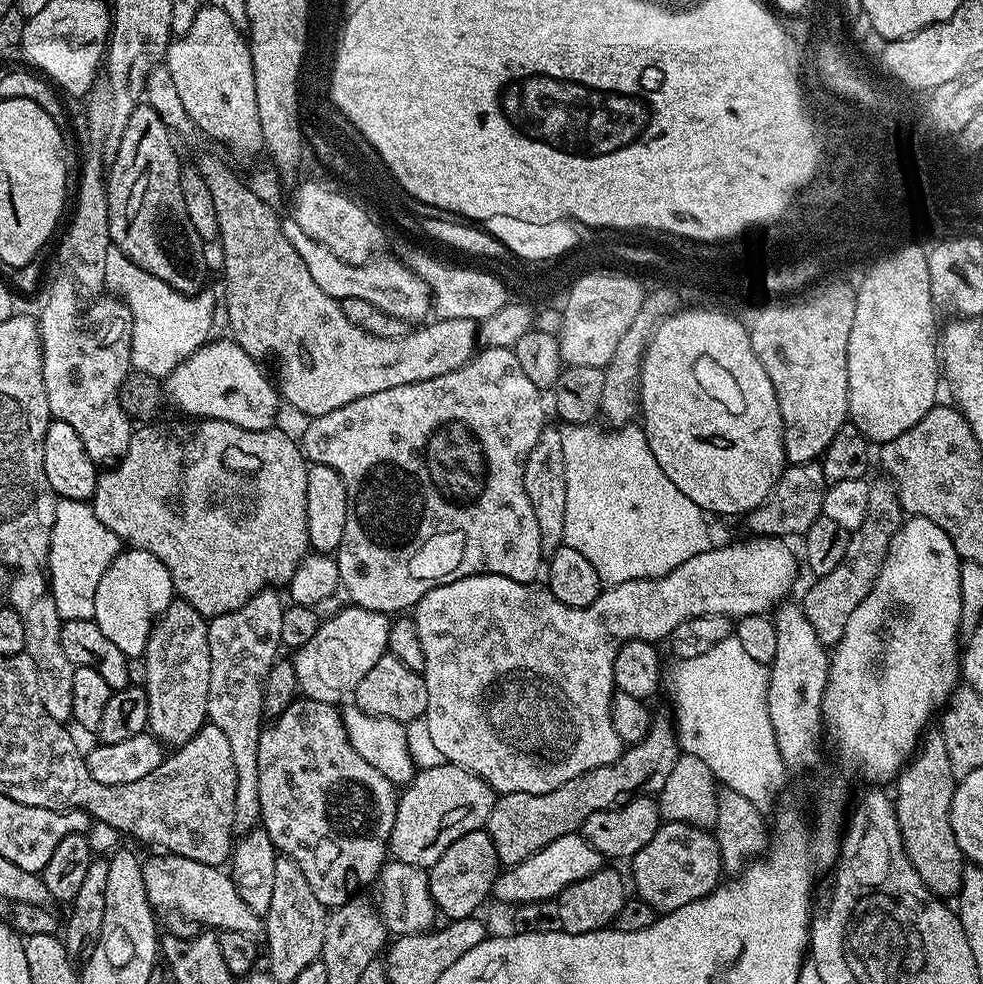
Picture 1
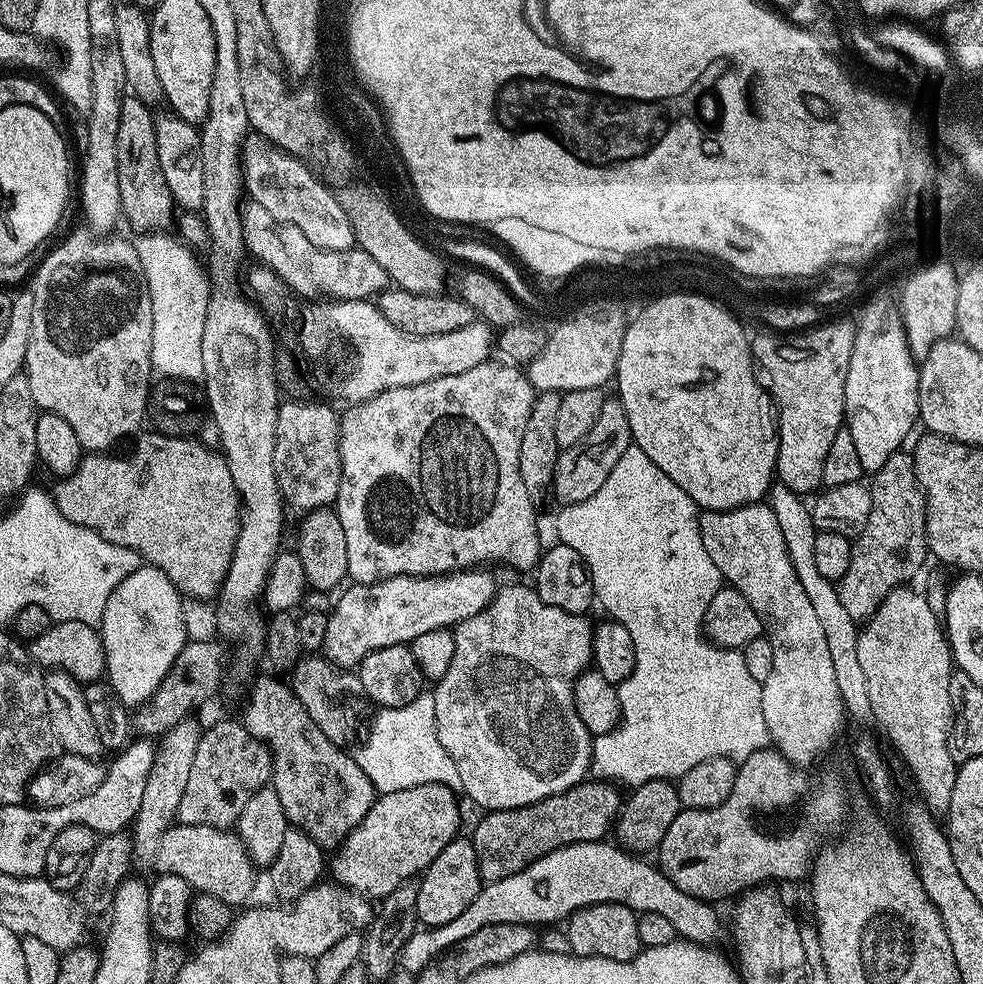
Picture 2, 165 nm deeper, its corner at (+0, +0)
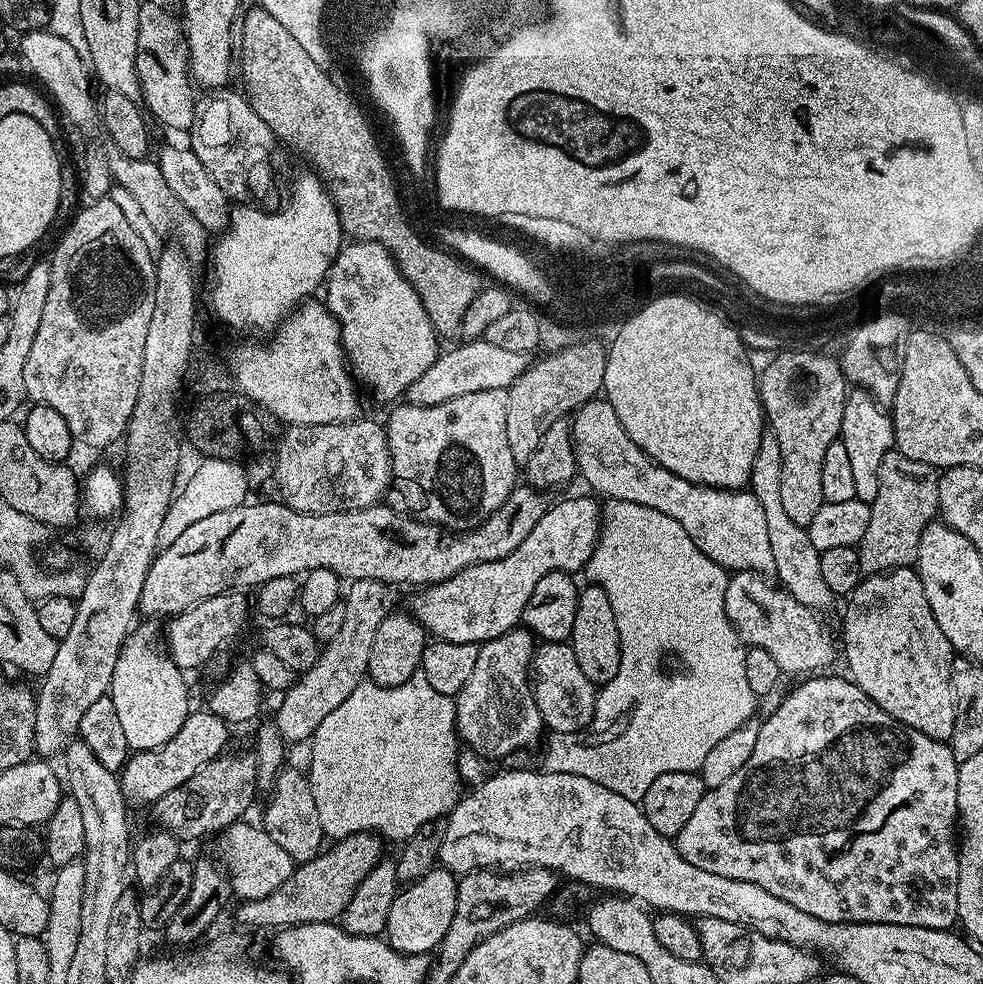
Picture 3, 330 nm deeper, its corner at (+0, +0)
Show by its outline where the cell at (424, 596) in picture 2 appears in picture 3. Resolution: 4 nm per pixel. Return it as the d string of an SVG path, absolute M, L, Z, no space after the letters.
M576 496L573 500L560 500L553 503L547 512L538 518L538 526L530 530L530 535L523 540L522 546L506 558L498 558L486 562L478 562L466 566L450 578L437 584L421 587L420 592L412 600L411 615L424 628L425 633L431 634L437 640L446 642L466 642L467 644L483 644L486 640L493 640L521 623L526 602L530 602L530 594L534 594L534 586L538 586L541 578L551 572L566 572L576 574L576 571L587 569L588 559L594 554L596 543L600 537L602 527L602 508L591 500L593 497Z

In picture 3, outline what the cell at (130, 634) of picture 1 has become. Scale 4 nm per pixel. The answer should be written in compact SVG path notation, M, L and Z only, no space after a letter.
M137 623L125 637L109 688L109 696L131 751L164 745L176 736L192 708L185 673L168 655L161 629L159 632L152 625L155 623L144 623L148 624Z

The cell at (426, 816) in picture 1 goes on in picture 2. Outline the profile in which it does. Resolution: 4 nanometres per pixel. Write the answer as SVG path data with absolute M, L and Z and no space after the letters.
M441 784L412 786L410 790L385 792L366 810L366 818L330 856L330 876L339 887L379 902L394 886L419 877L442 854L460 828L457 793Z

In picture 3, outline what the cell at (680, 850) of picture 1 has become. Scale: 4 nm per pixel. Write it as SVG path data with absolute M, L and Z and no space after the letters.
M816 674L811 678L801 679L804 681L773 710L772 716L762 720L758 730L758 742L754 742L754 754L750 754L746 766L742 766L742 770L738 770L729 780L722 782L722 786L705 791L702 802L698 802L698 807L694 810L694 814L690 814L690 818L686 821L686 826L682 826L682 830L675 836L674 843L676 849L680 851L682 858L686 858L686 862L691 862L692 865L698 866L702 870L710 870L710 874L722 874L722 878L738 878L738 882L754 882L754 886L762 886L762 890L770 890L770 894L782 898L782 902L790 902L792 906L798 906L798 910L806 910L806 914L810 914L822 922L838 922L839 924L897 924L898 926L922 926L930 930L951 929L953 927L952 923L955 925L958 920L958 866L960 865L960 854L958 851L959 763L954 758L951 747L945 741L935 740L918 730L899 724L894 718L890 718L890 714L886 714L884 708L879 708L852 679L845 678L843 675L841 675L842 677L828 675L832 674Z

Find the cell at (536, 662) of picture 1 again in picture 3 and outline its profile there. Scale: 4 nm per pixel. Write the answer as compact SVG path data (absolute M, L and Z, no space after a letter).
M517 626L510 629L493 640L486 640L478 650L478 662L474 670L462 686L462 690L456 695L456 731L459 739L464 740L469 749L472 749L481 758L489 761L500 760L511 752L520 752L531 744L541 743L540 730L542 721L540 712L536 709L536 698L533 689L530 687L530 665L534 660L534 637L527 628Z

